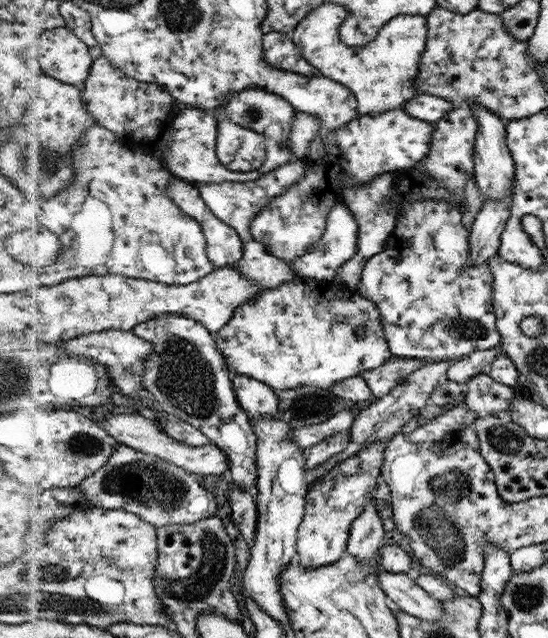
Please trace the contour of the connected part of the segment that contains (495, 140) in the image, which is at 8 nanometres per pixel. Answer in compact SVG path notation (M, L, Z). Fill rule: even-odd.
M479 104L469 105L472 114L476 116L477 120L477 137L476 137L476 149L475 149L475 182L486 198L486 201L502 201L504 197L510 193L509 186L513 183L515 166L511 152L505 142L505 123L501 116L493 113L491 110Z

